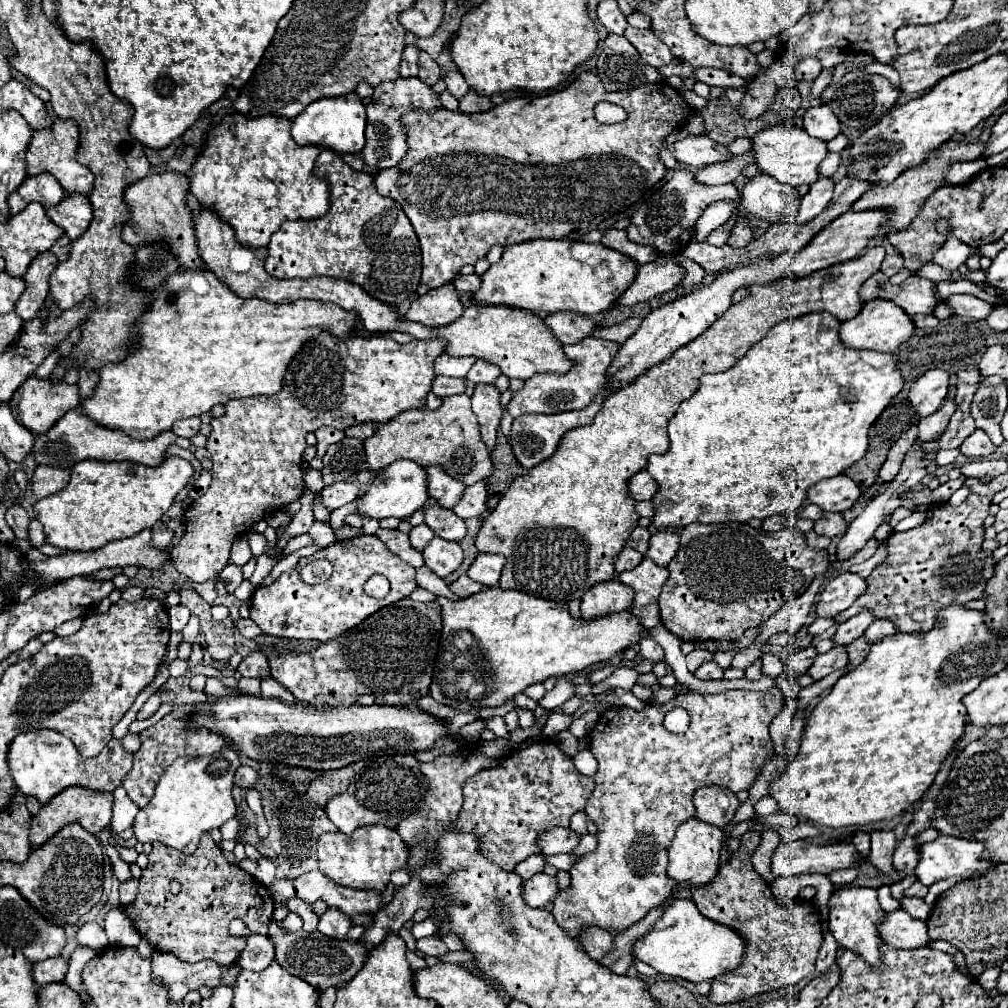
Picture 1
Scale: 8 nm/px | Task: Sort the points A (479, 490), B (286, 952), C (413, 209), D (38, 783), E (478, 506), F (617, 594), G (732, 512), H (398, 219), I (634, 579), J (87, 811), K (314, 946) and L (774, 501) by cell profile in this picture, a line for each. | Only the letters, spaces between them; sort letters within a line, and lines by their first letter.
A E
B K
C
D
F
G L
H
I
J

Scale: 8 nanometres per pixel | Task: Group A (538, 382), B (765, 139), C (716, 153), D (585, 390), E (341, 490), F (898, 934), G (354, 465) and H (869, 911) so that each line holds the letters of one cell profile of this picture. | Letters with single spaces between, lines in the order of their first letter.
A D
B
C
E
F
G
H

